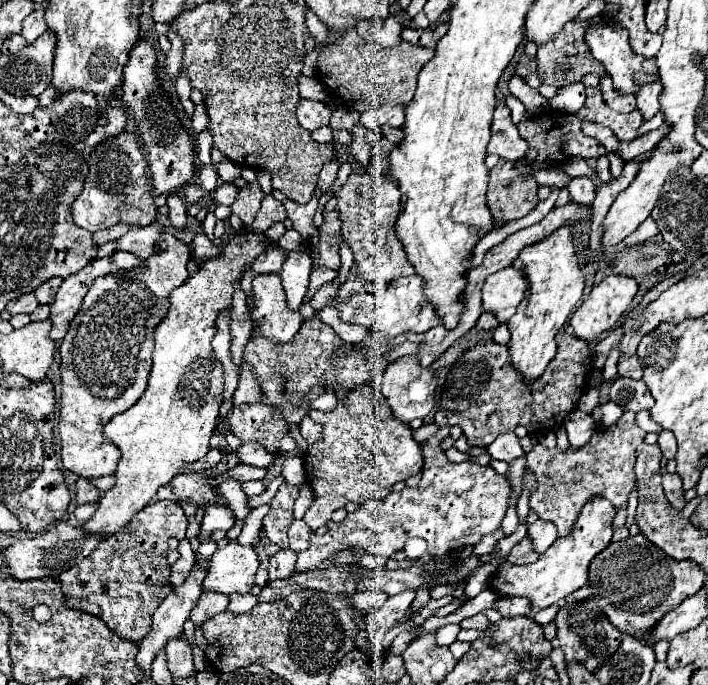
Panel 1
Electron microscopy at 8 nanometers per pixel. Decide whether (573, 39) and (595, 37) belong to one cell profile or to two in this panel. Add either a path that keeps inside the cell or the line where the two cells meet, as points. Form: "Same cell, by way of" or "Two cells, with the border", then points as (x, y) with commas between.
Two cells, with the border (590, 23), (584, 35), (585, 42), (587, 42), (593, 58), (603, 64), (606, 73)

